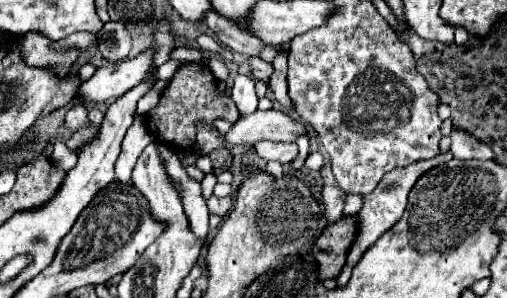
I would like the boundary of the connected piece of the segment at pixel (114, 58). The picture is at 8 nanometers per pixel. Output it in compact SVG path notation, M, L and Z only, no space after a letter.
M106 22L104 28L98 34L98 50L104 60L108 62L118 62L128 56L132 48L130 32L122 22Z

